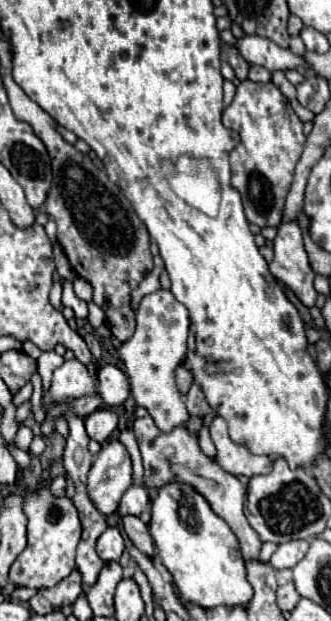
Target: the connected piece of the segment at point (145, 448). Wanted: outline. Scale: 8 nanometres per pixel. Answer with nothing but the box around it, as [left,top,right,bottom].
[132,416,262,562]

